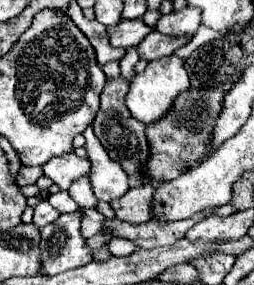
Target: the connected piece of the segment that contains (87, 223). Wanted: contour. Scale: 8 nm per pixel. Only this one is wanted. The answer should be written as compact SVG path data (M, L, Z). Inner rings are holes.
M83 207L81 213L83 213L83 219L81 219L81 235L85 239L89 239L89 237L93 237L93 235L97 235L101 231L105 217L97 209L89 209L89 207Z

